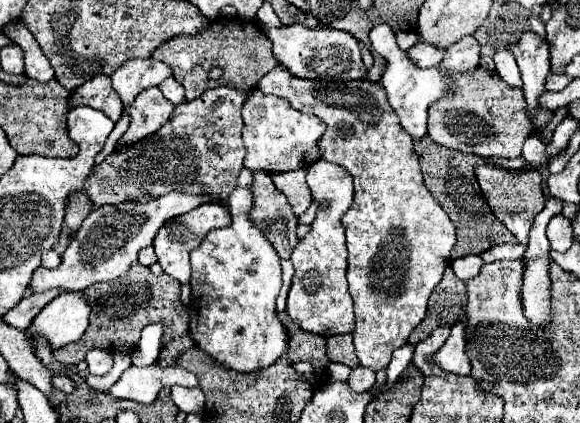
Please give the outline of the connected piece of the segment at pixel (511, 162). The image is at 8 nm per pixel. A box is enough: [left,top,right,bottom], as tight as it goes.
[485,157,527,169]

